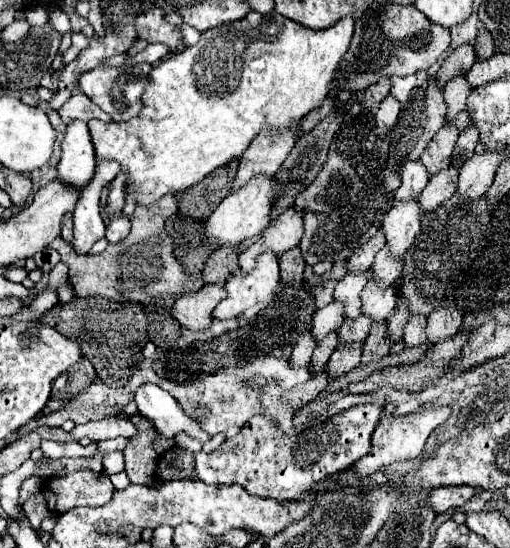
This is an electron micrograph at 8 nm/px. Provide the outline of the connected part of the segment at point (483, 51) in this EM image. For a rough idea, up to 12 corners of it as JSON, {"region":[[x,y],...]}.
{"region":[[488,29],[478,31],[474,41],[476,59],[494,55],[494,41]]}

